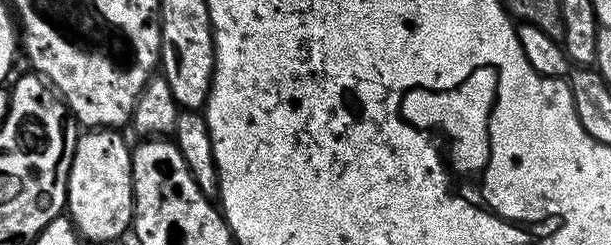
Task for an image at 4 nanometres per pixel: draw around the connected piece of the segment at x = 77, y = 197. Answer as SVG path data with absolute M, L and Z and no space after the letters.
M102 128L97 132L86 132L79 142L73 143L74 159L70 165L70 178L76 182L76 188L66 189L66 210L71 222L106 222L116 220L122 214L134 214L134 185L132 184L132 168L130 167L131 147L121 138L121 133L110 128Z

